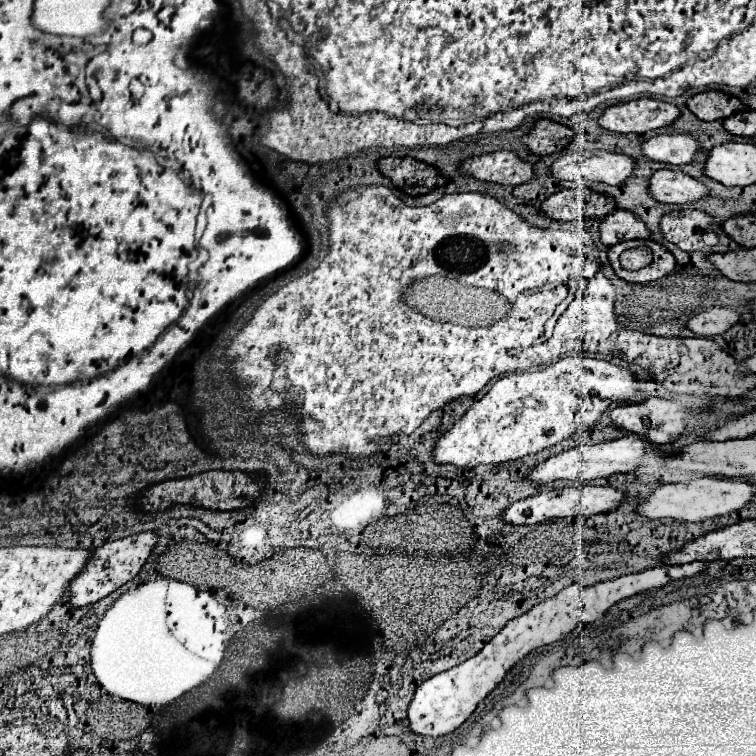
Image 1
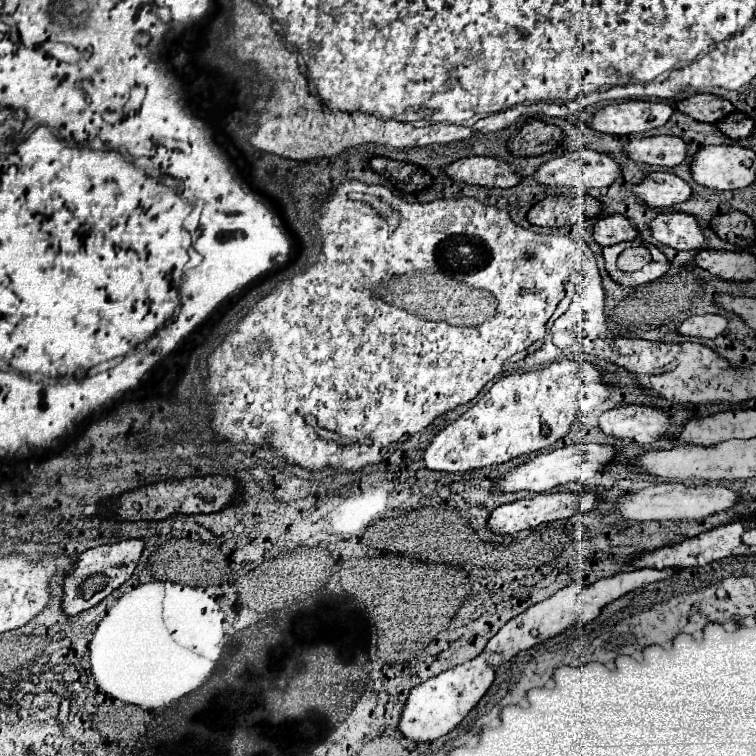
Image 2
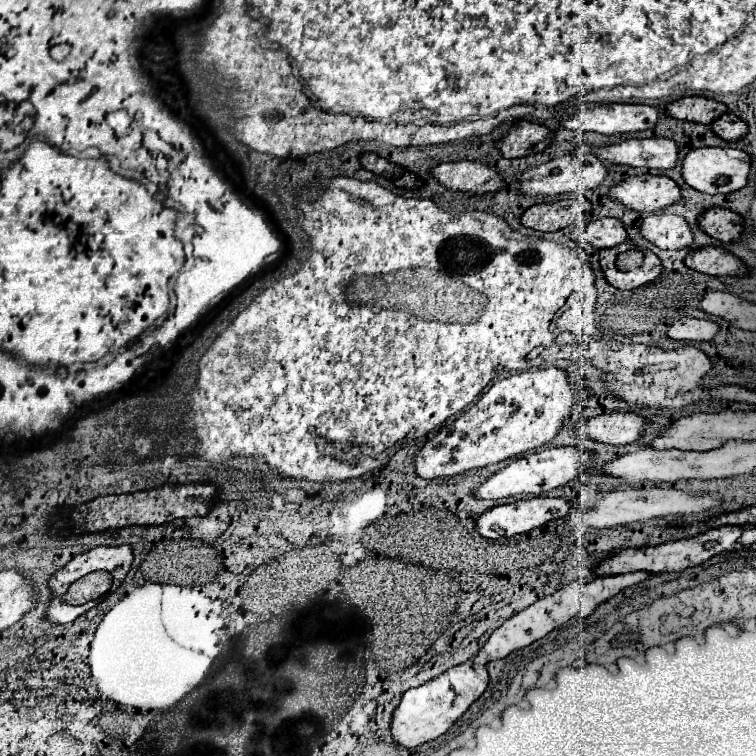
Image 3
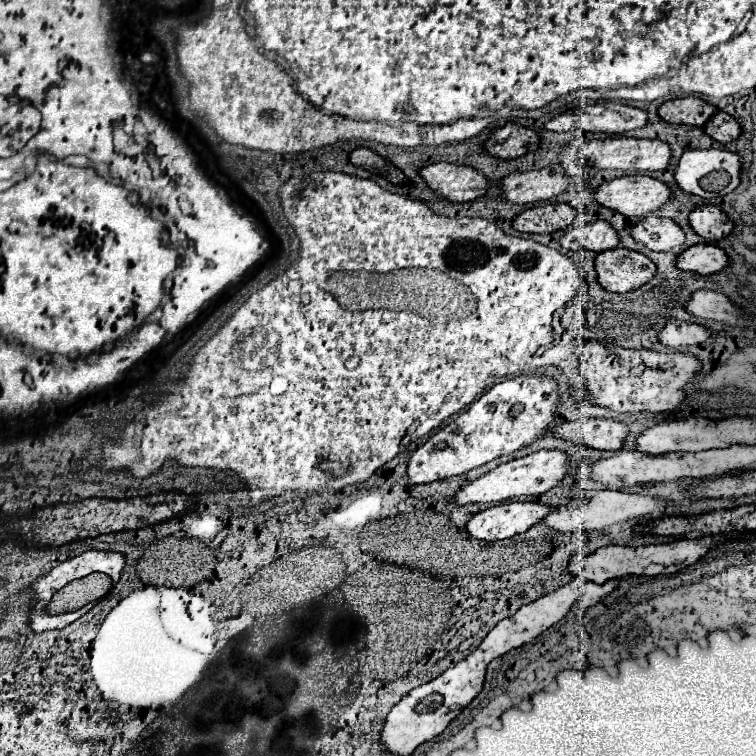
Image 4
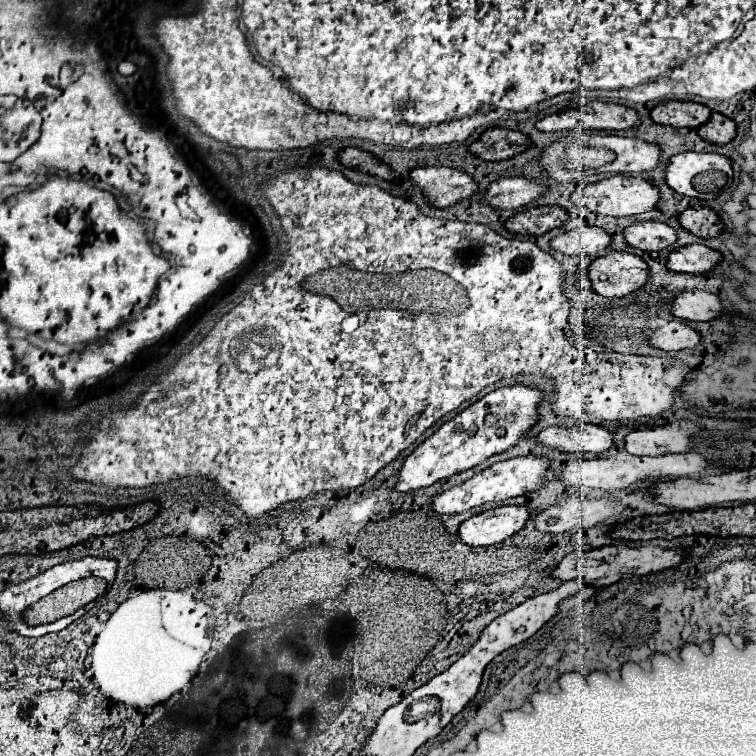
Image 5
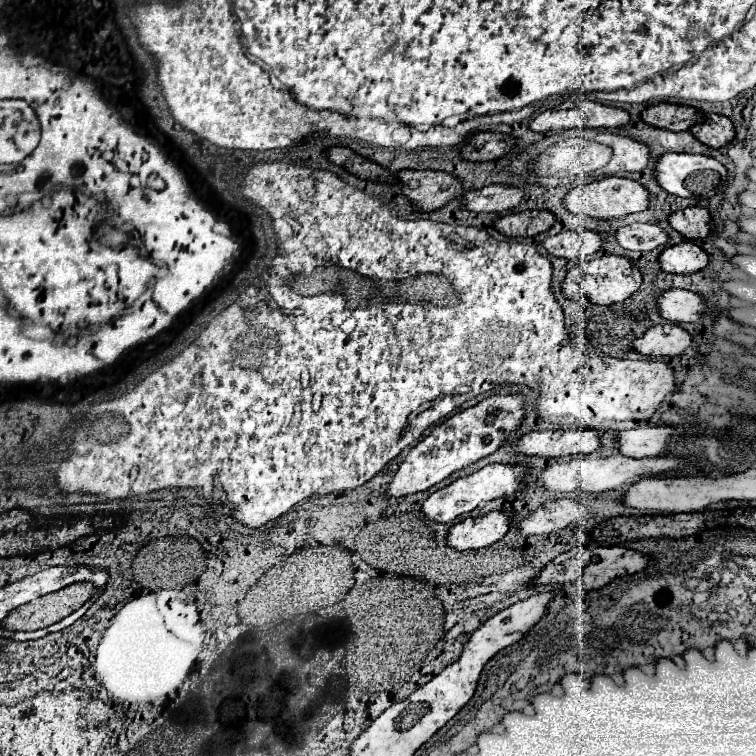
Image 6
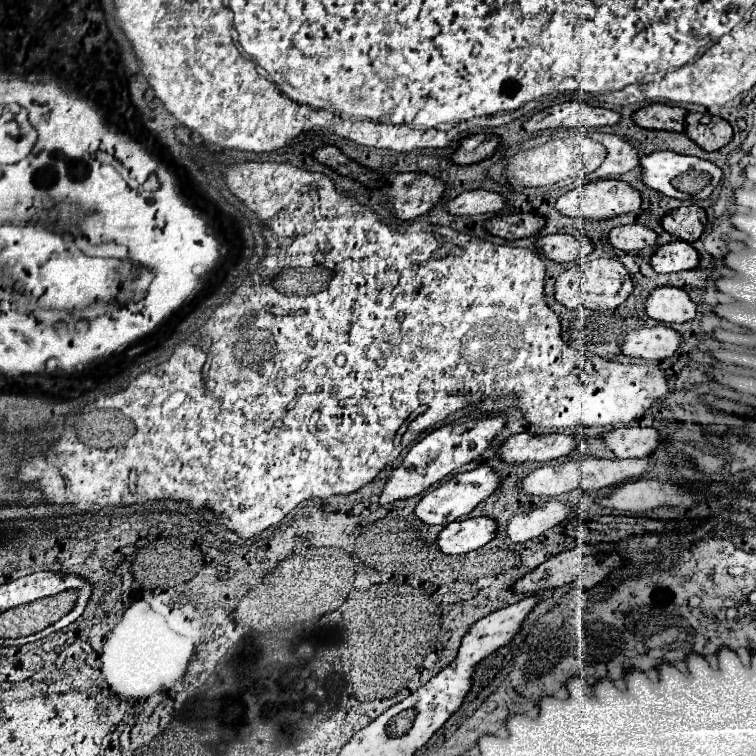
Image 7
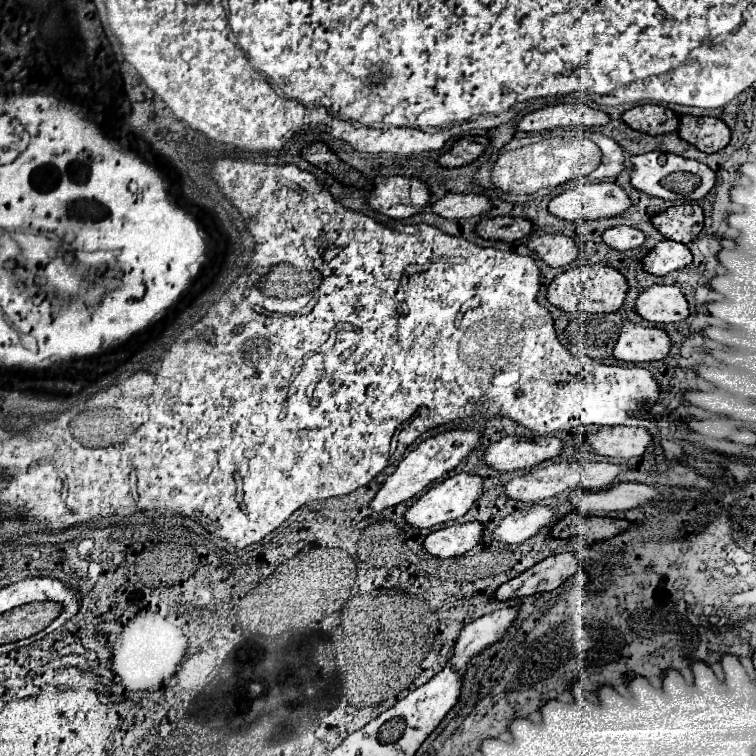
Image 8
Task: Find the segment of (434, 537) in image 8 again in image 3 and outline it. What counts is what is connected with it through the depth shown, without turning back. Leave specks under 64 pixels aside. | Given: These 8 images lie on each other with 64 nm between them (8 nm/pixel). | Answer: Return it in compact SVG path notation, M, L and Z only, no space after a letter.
M528 498L504 506L494 506L478 518L478 532L484 538L496 540L500 536L514 536L530 532L550 520L570 514L572 502L566 498Z

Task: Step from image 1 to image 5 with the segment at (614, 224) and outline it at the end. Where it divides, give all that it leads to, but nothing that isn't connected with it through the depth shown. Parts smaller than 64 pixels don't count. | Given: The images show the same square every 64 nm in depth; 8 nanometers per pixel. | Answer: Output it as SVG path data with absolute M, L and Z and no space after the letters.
M584 226L578 230L570 230L552 240L552 248L564 254L582 254L586 250L588 254L600 256L610 248L610 244L612 234L608 234L604 228L598 226Z

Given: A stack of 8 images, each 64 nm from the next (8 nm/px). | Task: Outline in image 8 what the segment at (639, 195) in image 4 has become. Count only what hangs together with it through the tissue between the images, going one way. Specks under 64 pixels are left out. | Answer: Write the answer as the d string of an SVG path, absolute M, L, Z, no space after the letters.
M616 182L574 186L548 204L548 212L564 220L598 220L624 214L632 206L630 196Z

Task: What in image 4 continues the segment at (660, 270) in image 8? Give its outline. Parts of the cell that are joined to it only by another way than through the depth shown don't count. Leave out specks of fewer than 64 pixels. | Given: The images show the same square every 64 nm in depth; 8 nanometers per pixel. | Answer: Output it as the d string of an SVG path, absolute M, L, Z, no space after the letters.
M696 244L678 256L676 266L682 270L688 270L688 272L698 272L702 276L710 276L710 274L726 270L730 266L730 258L716 244Z

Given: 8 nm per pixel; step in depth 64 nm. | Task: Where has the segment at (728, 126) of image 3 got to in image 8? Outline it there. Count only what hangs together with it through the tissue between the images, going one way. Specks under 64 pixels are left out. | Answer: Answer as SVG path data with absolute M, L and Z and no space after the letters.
M682 116L678 134L706 154L718 152L730 142L730 128L710 116Z

